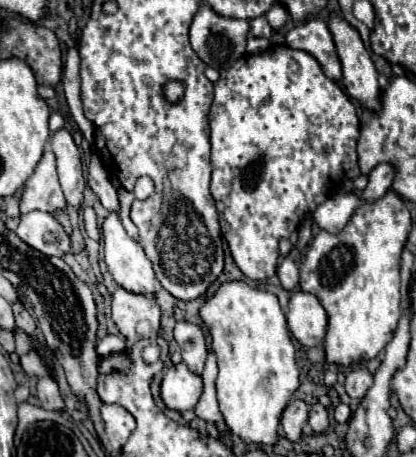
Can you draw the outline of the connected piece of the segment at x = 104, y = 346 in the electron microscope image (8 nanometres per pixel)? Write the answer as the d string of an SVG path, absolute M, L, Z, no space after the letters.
M108 334L103 339L97 342L96 351L99 356L109 356L116 352L125 352L126 343L123 337L114 334Z

